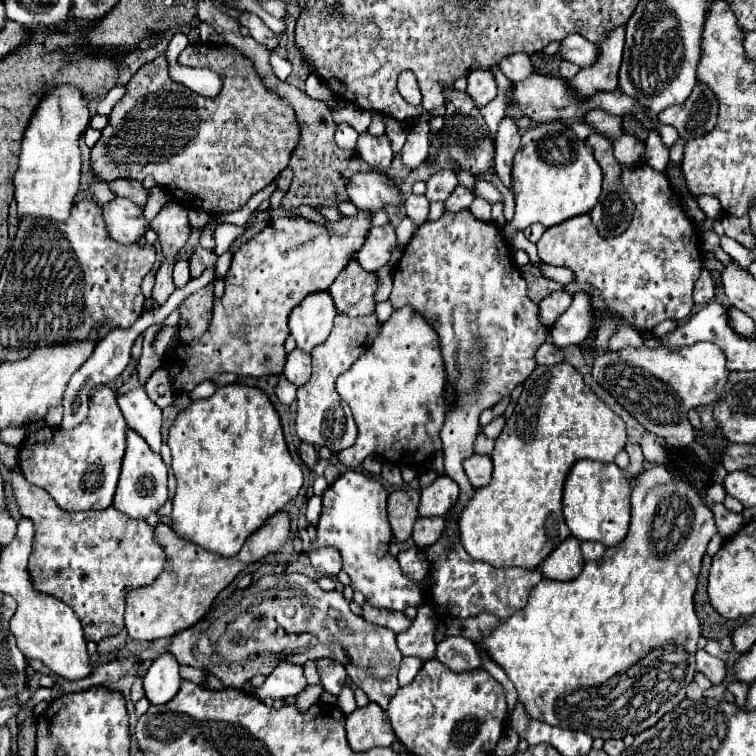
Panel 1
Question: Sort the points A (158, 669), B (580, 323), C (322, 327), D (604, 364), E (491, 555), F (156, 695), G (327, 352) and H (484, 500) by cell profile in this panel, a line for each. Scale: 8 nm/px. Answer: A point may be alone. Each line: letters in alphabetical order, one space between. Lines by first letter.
A F
B
C
D
E H
G

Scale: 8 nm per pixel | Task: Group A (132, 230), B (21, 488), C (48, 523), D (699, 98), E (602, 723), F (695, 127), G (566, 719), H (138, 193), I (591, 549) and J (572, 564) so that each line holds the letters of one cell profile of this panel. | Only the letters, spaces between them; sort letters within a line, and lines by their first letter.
A
B C
D F
E G
H
I
J

